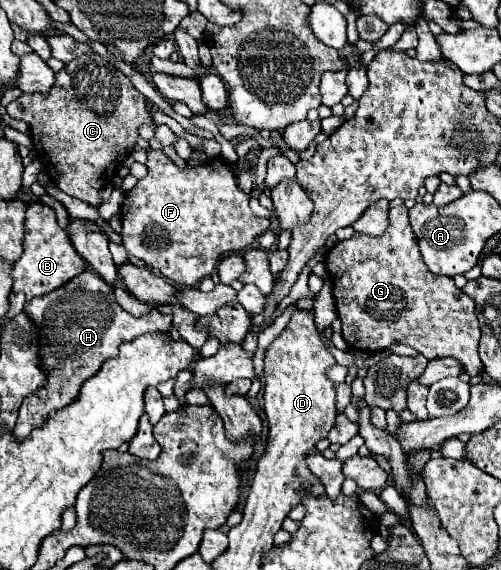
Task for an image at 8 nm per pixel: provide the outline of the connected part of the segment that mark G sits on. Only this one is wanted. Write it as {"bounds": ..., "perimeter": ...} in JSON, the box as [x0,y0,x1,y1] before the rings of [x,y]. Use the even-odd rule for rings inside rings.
{"bounds":[325,205,483,377],"perimeter":[[[399,205],[389,209],[389,227],[381,237],[371,237],[365,233],[355,233],[347,241],[339,241],[325,257],[327,273],[333,281],[333,297],[339,319],[343,323],[343,339],[351,349],[357,351],[381,351],[391,343],[405,343],[415,351],[423,353],[427,359],[453,357],[463,365],[463,371],[471,377],[483,375],[483,363],[479,359],[479,323],[475,317],[475,303],[461,289],[455,287],[453,279],[445,275],[435,275],[423,263],[417,249],[417,239],[409,229],[407,207]]]}

